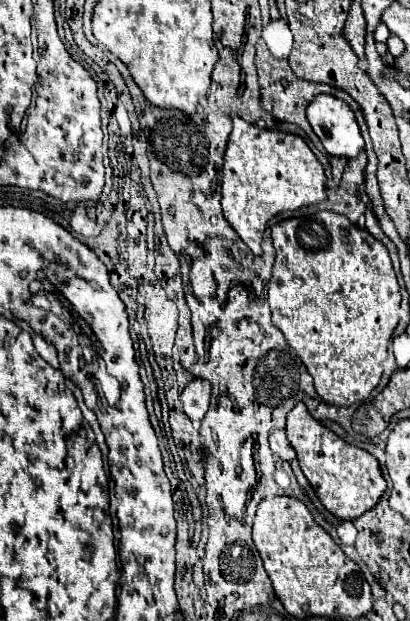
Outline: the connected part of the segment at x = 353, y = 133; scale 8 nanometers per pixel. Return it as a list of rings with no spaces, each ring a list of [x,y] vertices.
[[[315,97],[307,105],[307,119],[329,155],[355,157],[363,149],[357,119],[351,107],[337,97]]]

